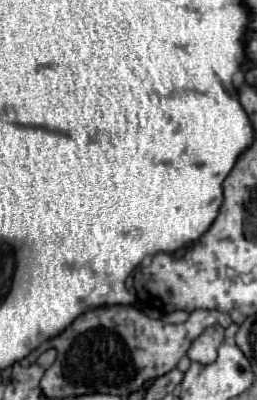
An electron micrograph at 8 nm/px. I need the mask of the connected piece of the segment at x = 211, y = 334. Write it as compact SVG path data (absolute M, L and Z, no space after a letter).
M210 326L206 328L192 344L188 350L188 358L192 362L200 362L200 364L210 364L216 360L216 350L224 340L224 328L222 326Z

